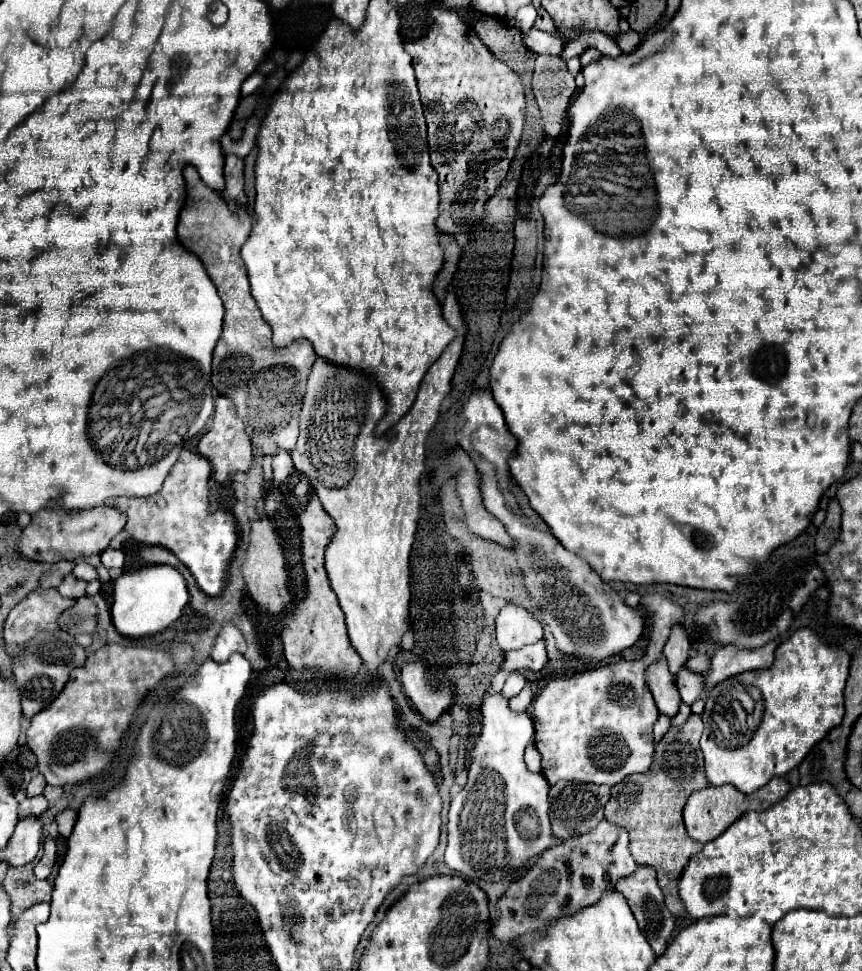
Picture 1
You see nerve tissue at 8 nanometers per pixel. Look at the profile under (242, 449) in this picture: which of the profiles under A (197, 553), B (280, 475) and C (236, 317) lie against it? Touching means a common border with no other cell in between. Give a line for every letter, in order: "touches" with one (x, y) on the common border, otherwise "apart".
A: touches (207, 460)
B: apart
C: touches (238, 417)

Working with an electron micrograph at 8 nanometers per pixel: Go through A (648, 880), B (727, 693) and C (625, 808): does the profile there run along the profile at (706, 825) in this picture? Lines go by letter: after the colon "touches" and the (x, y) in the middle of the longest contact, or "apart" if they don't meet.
A: apart
B: touches (744, 792)
C: touches (683, 819)

